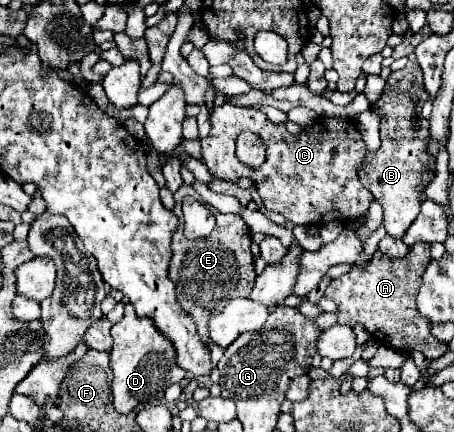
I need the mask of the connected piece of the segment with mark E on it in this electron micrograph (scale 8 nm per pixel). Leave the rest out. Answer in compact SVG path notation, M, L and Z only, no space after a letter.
M213 211L213 215L217 217L217 227L203 239L185 239L183 225L179 225L177 233L173 235L173 257L169 265L169 279L175 283L177 301L193 317L203 343L209 343L207 321L211 315L219 313L231 299L247 297L255 283L253 255L249 251L251 231L247 223L239 215L223 215L219 211Z

